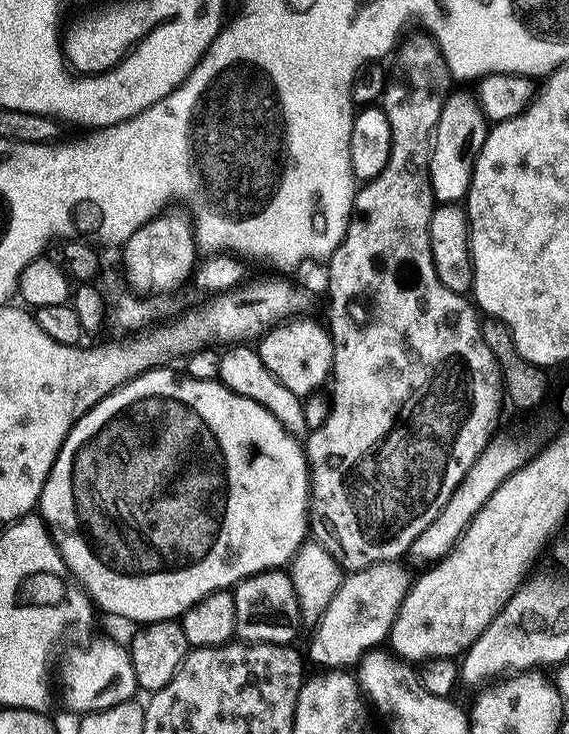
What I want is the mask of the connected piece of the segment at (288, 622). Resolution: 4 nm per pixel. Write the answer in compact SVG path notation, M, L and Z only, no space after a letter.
M284 570L259 572L235 585L234 595L238 603L238 620L249 641L258 644L292 644L300 632L300 598L291 575Z

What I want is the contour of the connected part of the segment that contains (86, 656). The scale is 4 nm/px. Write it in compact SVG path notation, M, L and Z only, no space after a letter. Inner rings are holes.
M92 640L85 648L76 648L60 672L64 683L64 704L79 714L103 712L133 699L138 692L137 672L131 651L116 640Z

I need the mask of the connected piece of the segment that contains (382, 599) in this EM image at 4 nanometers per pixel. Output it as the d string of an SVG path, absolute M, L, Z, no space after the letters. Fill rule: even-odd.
M384 561L345 577L340 594L317 619L318 626L308 653L310 660L312 658L324 668L346 668L359 663L365 653L387 641L412 586L412 580L410 582L400 566L395 561Z

